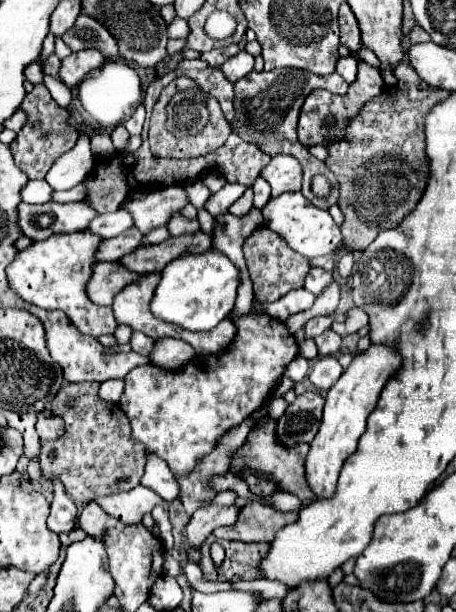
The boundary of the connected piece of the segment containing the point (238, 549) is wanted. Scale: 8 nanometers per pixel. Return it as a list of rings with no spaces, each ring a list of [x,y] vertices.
[[[219,540],[219,544],[225,548],[225,560],[221,566],[217,566],[217,578],[263,578],[259,572],[259,564],[265,558],[265,552],[269,552],[269,544],[245,544],[225,540]]]

